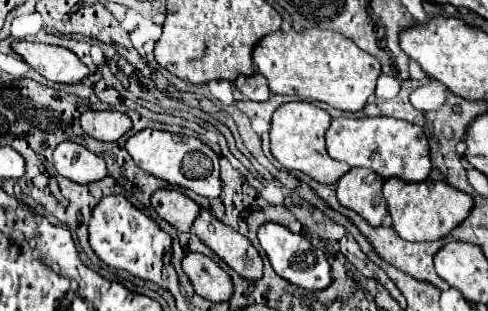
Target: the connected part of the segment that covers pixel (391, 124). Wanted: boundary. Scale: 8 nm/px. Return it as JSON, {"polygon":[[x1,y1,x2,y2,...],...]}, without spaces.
{"polygon":[[338,117,332,119,326,131,328,155,336,161,344,161,350,167,368,167,380,177,398,177,406,183,424,181,432,169,428,157,428,141,422,127,394,119,394,117]]}

